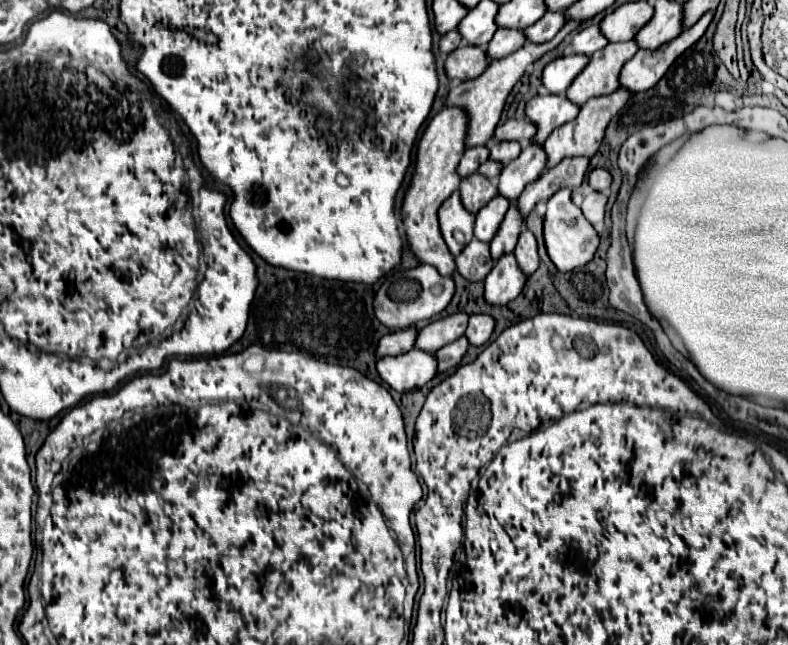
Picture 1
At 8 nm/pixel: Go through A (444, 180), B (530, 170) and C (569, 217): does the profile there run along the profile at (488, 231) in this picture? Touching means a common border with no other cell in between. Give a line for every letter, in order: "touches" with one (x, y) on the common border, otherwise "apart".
A: apart
B: touches (504, 196)
C: apart

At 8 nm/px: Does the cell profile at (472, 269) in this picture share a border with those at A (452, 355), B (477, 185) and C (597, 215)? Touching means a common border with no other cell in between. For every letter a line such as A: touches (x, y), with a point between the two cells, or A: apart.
A: apart
B: apart
C: apart

